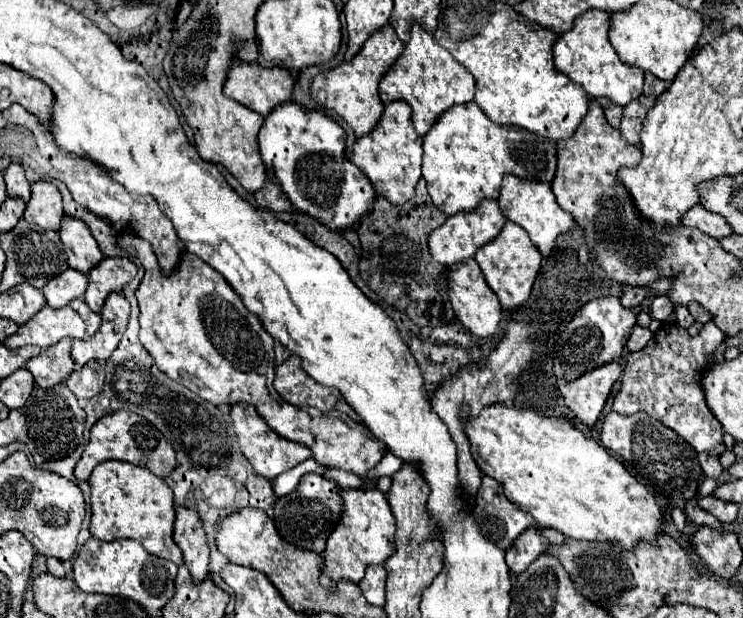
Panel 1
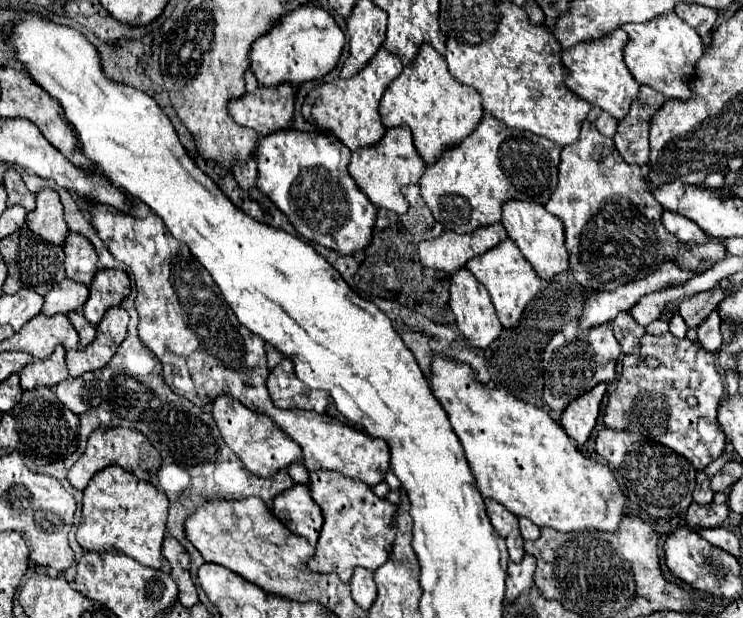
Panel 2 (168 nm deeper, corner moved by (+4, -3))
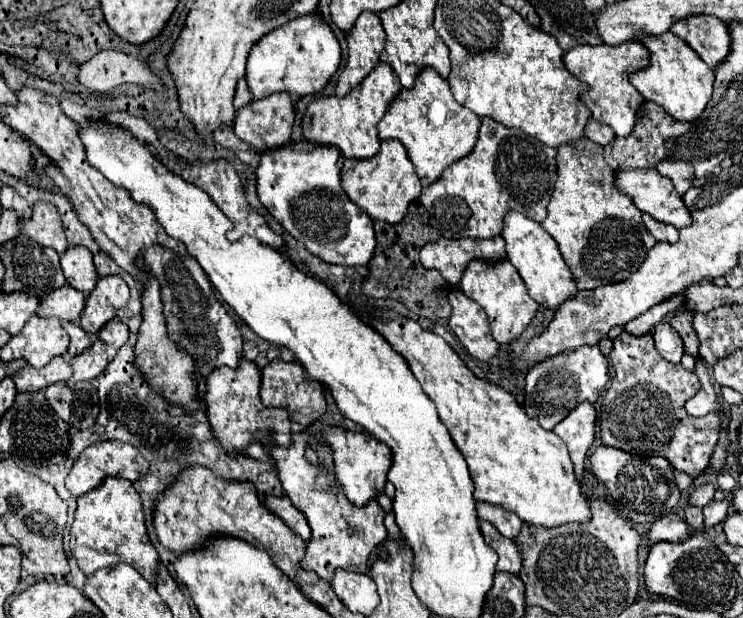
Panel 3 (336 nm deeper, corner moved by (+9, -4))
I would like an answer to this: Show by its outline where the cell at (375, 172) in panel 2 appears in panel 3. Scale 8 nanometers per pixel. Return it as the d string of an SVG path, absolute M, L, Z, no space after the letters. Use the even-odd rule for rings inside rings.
M381 141L381 149L375 157L369 159L345 159L341 171L343 191L349 195L353 203L357 203L363 211L367 211L373 219L381 219L387 223L399 223L415 199L421 195L421 181L413 171L413 163L409 163L409 155L405 155L405 147L393 141Z

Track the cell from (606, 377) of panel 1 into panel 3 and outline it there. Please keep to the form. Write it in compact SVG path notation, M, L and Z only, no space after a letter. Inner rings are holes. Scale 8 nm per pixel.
M579 403L561 423L553 427L553 433L557 433L567 445L571 461L575 463L575 475L583 481L583 459L595 433L595 407L591 403Z

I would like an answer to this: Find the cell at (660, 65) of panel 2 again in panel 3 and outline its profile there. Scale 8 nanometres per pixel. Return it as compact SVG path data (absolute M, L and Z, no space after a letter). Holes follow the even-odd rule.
M667 31L665 35L653 35L653 39L641 39L641 43L651 53L649 67L643 67L641 71L629 75L633 87L647 101L661 105L671 117L679 121L697 119L711 99L715 83L713 71L685 41L677 39L677 35L671 35L671 31Z

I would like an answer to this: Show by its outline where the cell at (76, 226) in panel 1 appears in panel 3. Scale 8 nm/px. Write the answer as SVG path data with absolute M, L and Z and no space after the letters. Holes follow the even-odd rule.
M67 247L61 255L61 269L67 279L67 285L79 289L89 295L99 279L97 271L93 271L93 255L89 255L87 247Z

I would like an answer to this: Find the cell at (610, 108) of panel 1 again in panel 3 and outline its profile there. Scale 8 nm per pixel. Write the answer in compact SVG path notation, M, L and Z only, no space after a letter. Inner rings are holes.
M589 119L587 127L585 127L585 137L589 137L591 141L595 141L599 145L607 145L607 143L613 141L615 133L611 131L611 127L607 127L607 125L603 125L603 123L595 121L595 119Z

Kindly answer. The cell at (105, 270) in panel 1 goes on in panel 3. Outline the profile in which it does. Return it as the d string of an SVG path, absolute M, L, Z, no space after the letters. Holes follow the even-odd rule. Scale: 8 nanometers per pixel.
M119 275L101 277L85 301L79 325L87 333L95 335L107 321L115 317L117 309L125 307L127 301L129 301L129 287Z

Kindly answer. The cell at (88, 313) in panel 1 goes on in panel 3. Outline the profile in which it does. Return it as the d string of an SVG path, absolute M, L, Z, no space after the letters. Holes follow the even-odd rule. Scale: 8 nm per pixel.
M63 323L63 329L69 333L69 337L71 337L71 343L69 343L69 357L75 357L75 355L79 355L79 353L83 353L85 349L89 349L91 347L91 343L93 343L93 337L89 335L89 333L85 333L85 331L81 331L81 327L79 325L75 325L75 323Z

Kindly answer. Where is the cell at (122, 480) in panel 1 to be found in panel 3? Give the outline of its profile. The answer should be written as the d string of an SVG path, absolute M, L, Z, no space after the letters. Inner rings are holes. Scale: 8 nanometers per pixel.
M121 477L103 479L99 487L77 499L77 511L75 511L75 521L71 525L69 547L85 575L91 575L101 567L129 563L137 567L137 571L151 585L155 585L159 555L147 535L143 501L133 483L129 483L129 479Z

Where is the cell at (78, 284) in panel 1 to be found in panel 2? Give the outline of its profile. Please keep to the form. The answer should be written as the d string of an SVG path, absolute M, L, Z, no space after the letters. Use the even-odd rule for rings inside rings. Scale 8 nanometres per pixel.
M66 278L46 294L42 314L54 316L54 314L76 312L78 308L84 306L86 300L88 300L88 288L80 282L74 282L74 280Z

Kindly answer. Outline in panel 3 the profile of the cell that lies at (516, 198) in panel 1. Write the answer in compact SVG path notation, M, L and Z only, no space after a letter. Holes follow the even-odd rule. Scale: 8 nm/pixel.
M509 211L509 215L505 215L501 237L507 243L507 259L515 265L515 269L519 271L519 275L523 277L523 281L529 289L529 295L537 303L541 303L549 309L555 309L565 299L569 299L577 293L577 285L575 285L573 275L571 275L569 267L565 265L561 253L557 251L557 243L553 243L551 235L537 221L521 215L519 211Z

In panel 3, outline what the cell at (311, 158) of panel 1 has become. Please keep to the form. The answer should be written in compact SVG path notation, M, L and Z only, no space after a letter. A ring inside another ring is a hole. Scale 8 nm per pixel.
M289 143L287 147L277 147L273 151L261 153L259 167L255 171L257 195L265 209L283 225L291 237L301 241L309 253L335 265L367 265L375 249L373 219L357 205L353 205L353 201L345 195L341 187L341 167L343 157L335 147L315 143Z

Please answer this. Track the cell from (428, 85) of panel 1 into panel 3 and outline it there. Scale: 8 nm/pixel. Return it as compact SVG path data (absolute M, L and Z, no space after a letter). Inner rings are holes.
M425 67L417 75L415 85L411 89L401 89L397 99L393 99L393 103L389 105L389 111L379 121L379 137L399 139L405 145L407 155L417 169L421 185L427 187L437 181L453 161L473 151L479 123L481 119L473 111L461 107L453 99L449 83L441 75L437 75L433 67Z

